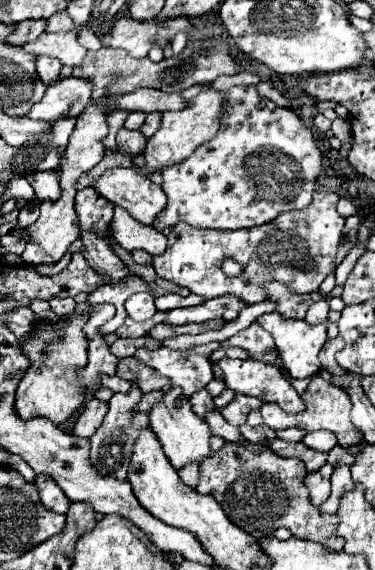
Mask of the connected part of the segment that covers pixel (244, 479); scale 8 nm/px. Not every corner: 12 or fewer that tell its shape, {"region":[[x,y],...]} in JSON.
{"region":[[233,442],[199,486],[255,538],[287,528],[335,552],[337,514],[309,500],[307,468],[269,446]]}

